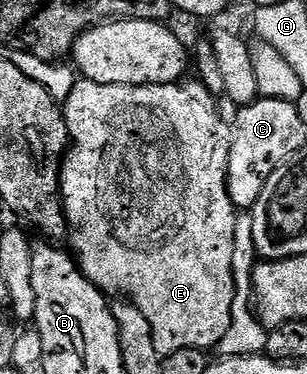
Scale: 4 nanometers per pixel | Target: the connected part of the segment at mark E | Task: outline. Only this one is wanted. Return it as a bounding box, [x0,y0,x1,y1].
[60,80,238,356]

